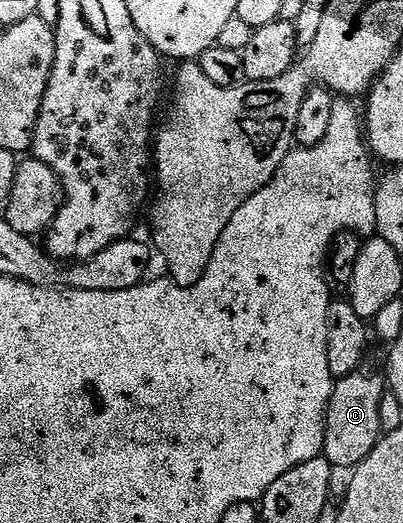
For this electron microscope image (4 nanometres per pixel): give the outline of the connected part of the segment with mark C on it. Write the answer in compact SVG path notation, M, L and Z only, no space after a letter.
M356 373L338 378L333 384L329 398L329 408L325 414L325 450L324 459L334 468L349 467L355 469L375 449L382 439L379 405L387 393L387 383L377 375Z

